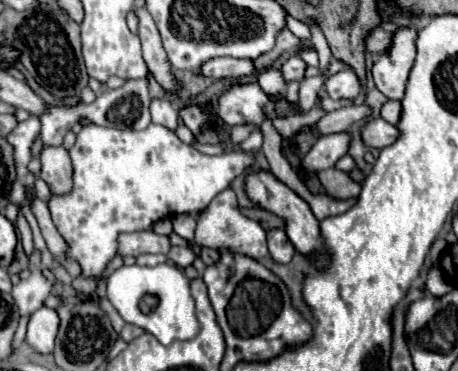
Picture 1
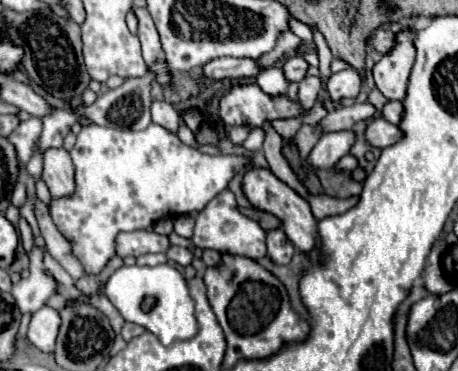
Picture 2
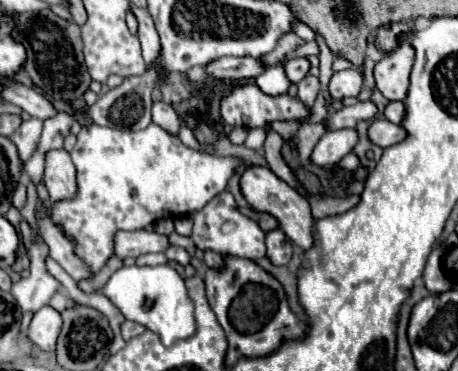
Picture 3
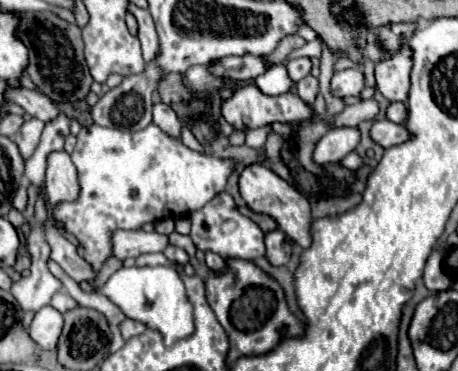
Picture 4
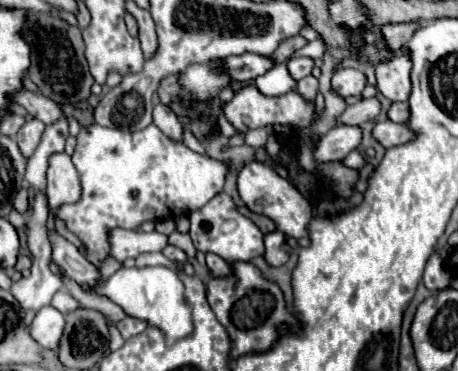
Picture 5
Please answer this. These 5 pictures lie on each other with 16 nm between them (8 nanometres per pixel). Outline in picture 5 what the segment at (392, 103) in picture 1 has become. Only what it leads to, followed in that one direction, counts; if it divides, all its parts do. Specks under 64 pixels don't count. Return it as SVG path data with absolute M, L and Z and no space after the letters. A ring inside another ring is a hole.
M394 102L392 108L388 110L388 118L394 120L394 122L406 124L408 122L408 116L410 116L410 112L408 112L408 104L406 102Z

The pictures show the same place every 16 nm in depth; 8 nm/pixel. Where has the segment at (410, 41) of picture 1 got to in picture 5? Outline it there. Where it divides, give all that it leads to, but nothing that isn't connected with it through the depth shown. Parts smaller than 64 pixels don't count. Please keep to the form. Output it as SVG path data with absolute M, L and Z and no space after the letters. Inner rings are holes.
M406 50L396 54L394 60L378 64L376 66L378 90L392 102L406 102L410 96L410 90L412 90L410 68L412 68L412 62L410 62Z

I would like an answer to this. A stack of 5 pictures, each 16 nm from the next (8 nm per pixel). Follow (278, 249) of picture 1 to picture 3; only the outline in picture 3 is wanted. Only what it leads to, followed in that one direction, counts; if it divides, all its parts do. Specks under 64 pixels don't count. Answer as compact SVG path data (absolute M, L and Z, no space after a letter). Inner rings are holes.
M272 230L266 234L266 256L274 266L282 266L290 262L292 244L286 242L286 236L282 230Z

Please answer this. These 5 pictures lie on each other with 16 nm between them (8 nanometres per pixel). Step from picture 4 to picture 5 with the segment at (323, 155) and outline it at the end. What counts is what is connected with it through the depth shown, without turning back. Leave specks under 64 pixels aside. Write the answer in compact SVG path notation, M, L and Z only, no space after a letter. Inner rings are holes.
M338 124L326 136L320 138L316 146L314 160L330 162L330 160L344 160L354 148L362 142L362 128Z

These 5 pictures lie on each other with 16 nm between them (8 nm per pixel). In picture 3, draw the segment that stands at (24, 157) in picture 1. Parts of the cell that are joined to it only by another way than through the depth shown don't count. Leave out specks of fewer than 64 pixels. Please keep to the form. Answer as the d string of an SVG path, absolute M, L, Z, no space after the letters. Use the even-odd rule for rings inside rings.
M30 118L26 122L22 122L22 126L10 136L10 140L18 146L18 152L20 152L20 158L26 162L36 146L38 146L38 140L40 140L40 132L42 132L42 120L38 118Z

